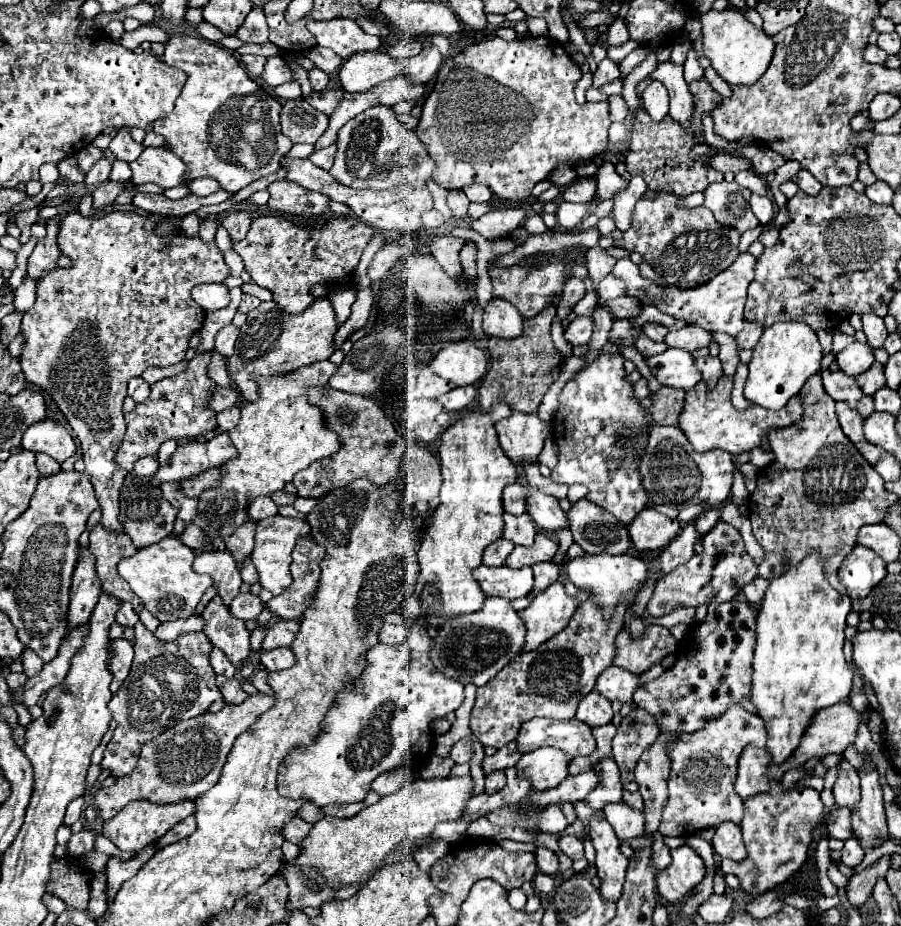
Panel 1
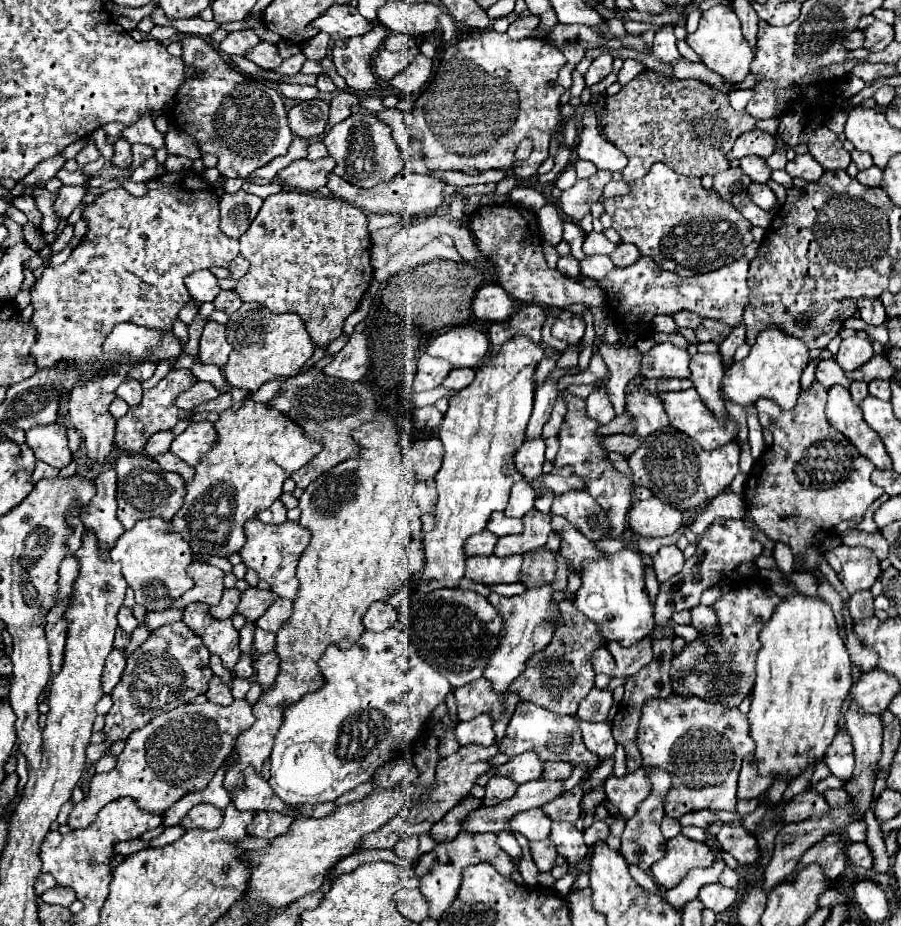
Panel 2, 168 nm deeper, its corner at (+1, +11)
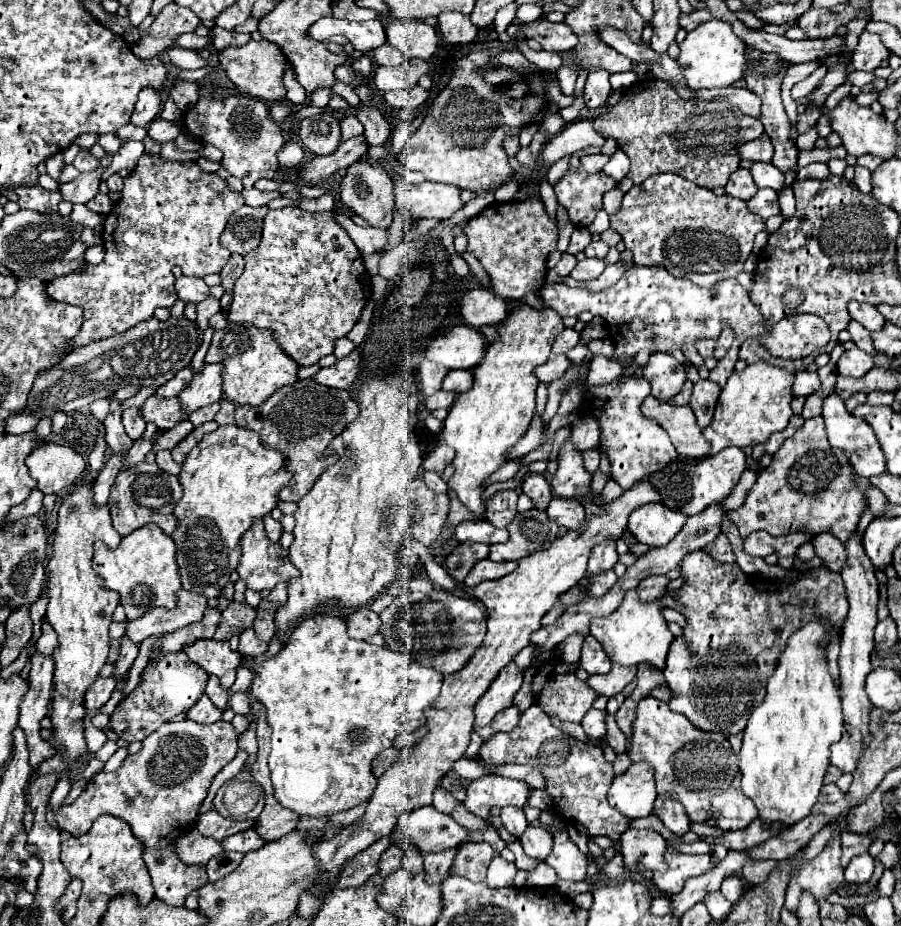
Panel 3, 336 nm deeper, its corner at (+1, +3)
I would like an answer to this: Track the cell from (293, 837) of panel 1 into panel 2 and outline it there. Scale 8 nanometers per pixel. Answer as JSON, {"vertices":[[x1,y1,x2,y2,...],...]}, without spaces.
{"vertices":[[255,812,253,822,249,824,249,836,259,836,271,840,273,836,281,836,289,830,293,818,283,816,279,812]]}

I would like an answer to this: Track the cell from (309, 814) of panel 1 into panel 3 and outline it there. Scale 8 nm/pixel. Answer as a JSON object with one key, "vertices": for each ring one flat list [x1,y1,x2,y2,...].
{"vertices":[[250,754,246,768,219,788,213,804,221,816,233,820,257,820,261,814,263,802,265,805,265,793,251,776,251,767,256,758,256,754]]}

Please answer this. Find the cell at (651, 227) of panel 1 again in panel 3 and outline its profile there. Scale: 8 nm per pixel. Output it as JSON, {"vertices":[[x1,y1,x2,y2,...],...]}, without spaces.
{"vertices":[[655,174,643,184,633,186,621,204,621,210,611,214,611,228,623,238,625,248,633,252,633,262,641,266,663,266,675,278,687,278,701,288,713,288,717,282,737,278,753,250,753,238,765,230,765,222,747,210,747,202,733,196,715,196,677,174]]}

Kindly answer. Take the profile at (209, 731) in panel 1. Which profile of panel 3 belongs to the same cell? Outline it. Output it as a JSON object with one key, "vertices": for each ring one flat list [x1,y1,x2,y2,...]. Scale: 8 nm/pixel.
{"vertices":[[187,718,179,720,179,722,165,722,161,728,151,732,141,742,143,748,137,754,127,756,125,762,115,772,99,772,97,776,93,776,89,780,85,792,73,804,63,806,55,814,55,820,59,822,61,830,67,830,71,836,83,836,85,832,89,832,95,818,99,818,103,814,111,814,111,816,125,820,131,826,133,834,145,844,143,860,147,864,147,870,149,870,149,876,151,876,151,882,155,888,155,896,159,900,165,900,167,904,181,906,195,888,201,888,203,884,207,884,207,874,205,874,205,866,183,864,173,854,173,842,195,826,197,810,199,810,201,802,205,800,213,778,221,772,221,768,227,762,231,762,235,758,235,754,239,750,237,738,239,738,239,734,237,734,235,726,225,720,219,720,215,724,197,724]]}

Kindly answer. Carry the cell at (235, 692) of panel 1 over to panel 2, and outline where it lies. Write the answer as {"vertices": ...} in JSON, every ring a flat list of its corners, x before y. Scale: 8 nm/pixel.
{"vertices":[[213,676,209,680,209,690,205,692,207,700,213,702,213,704,221,704,221,706,229,706,233,702,233,696,231,696,231,688,225,686,217,676]]}

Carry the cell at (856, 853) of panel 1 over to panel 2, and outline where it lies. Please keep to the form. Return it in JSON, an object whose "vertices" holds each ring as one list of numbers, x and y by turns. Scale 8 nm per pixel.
{"vertices":[[853,842,847,846,847,858,851,864,857,864,861,868,871,868,873,864,873,858,871,858,871,852,867,848,867,844,859,844,859,842]]}

